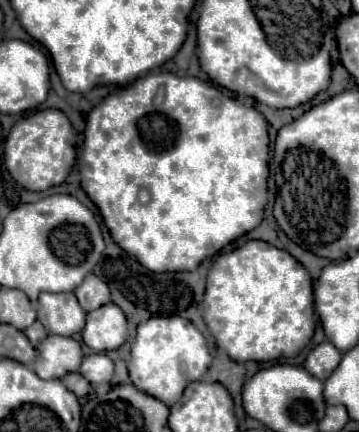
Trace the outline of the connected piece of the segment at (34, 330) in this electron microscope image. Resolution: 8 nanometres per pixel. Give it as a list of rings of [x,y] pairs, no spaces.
[[[35,321],[24,333],[33,346],[37,346],[47,336],[47,331],[43,329],[43,325],[39,321]]]

